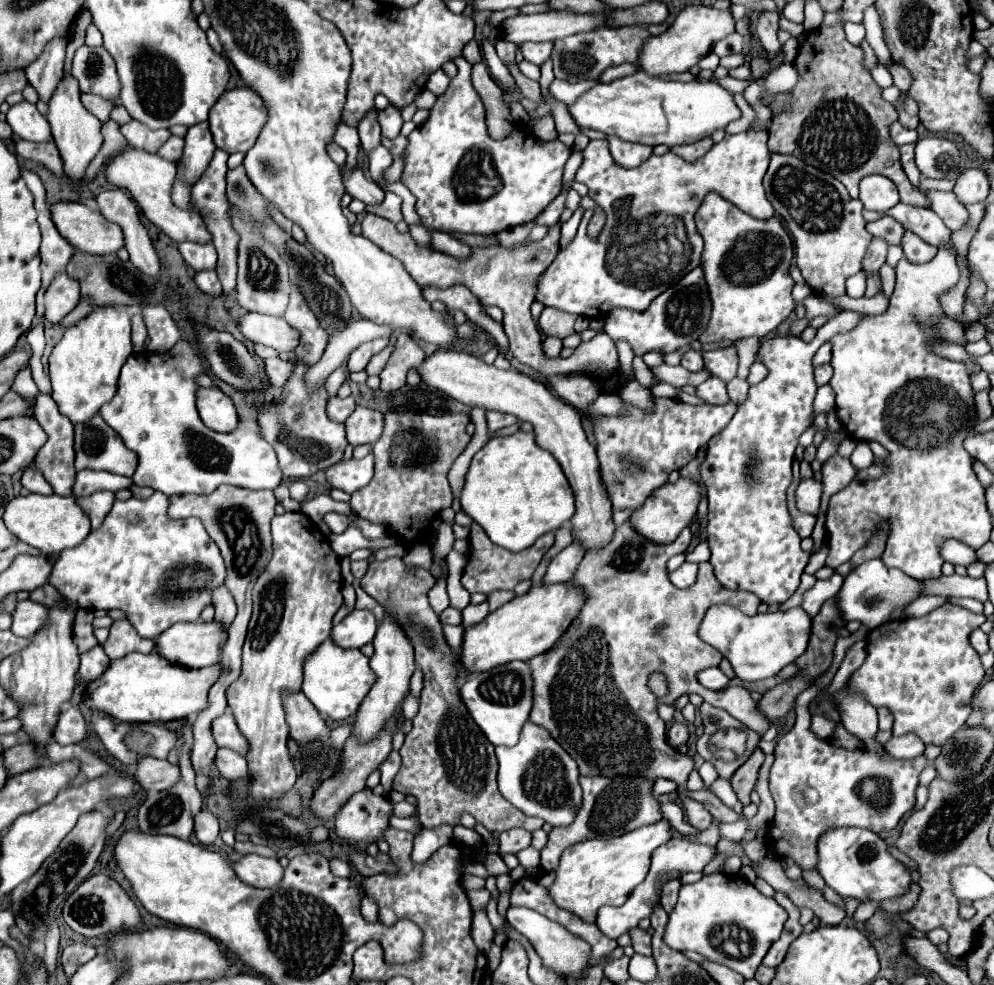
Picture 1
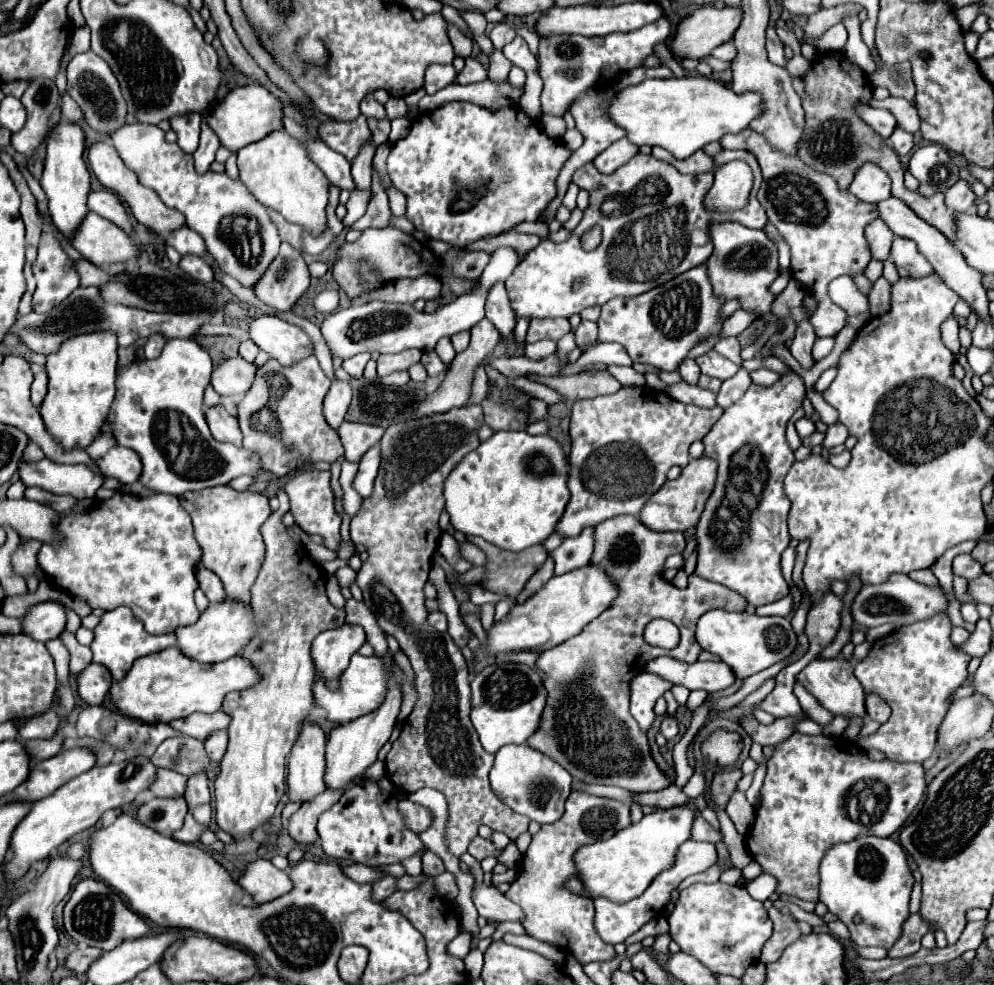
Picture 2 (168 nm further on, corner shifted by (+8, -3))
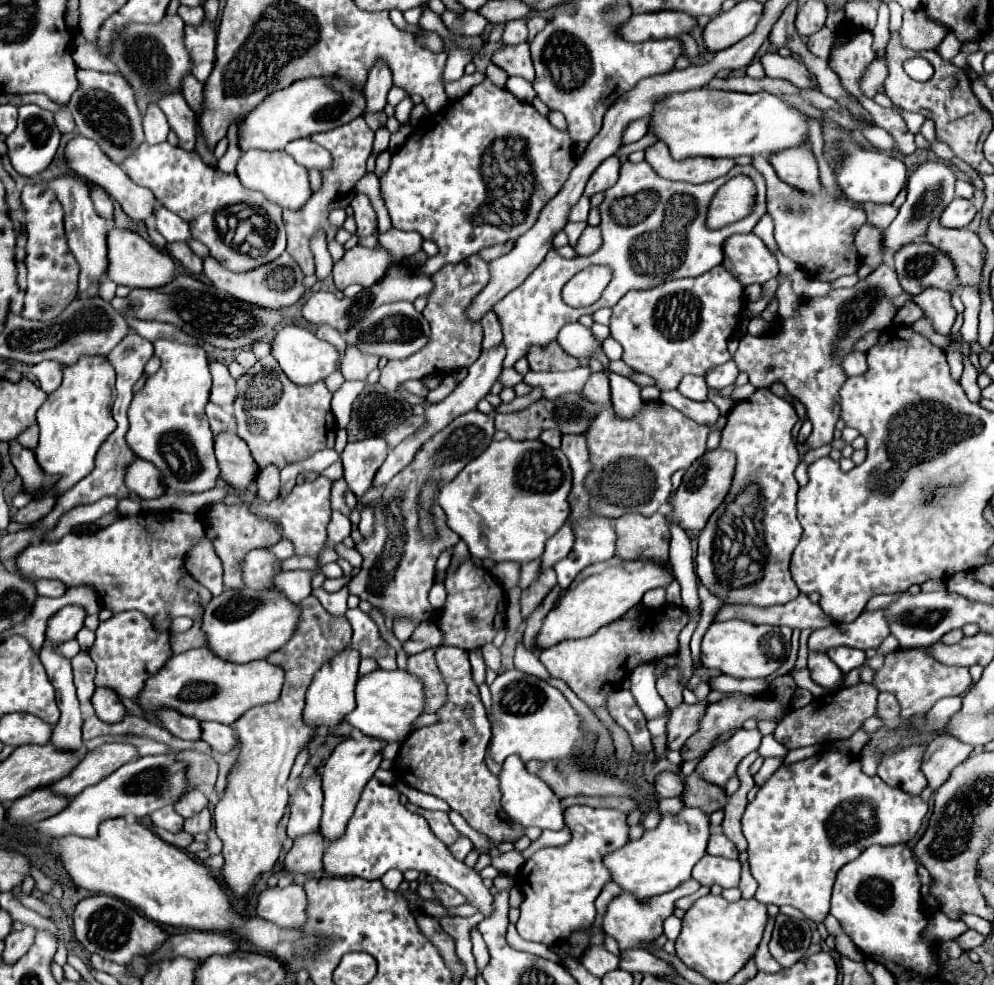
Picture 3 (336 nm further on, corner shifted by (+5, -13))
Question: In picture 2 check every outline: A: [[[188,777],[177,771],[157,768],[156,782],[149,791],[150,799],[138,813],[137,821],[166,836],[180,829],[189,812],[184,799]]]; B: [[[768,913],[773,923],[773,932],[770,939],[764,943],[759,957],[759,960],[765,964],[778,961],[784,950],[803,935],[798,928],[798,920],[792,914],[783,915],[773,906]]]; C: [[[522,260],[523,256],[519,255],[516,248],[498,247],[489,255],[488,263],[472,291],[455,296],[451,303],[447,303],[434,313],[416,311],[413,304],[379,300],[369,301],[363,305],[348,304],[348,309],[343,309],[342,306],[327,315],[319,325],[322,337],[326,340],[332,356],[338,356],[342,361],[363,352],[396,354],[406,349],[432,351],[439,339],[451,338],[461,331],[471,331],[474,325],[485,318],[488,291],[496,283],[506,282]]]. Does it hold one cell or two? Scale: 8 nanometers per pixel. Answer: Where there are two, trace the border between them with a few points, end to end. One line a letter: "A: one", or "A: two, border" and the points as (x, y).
A: two, border (182, 796), (167, 797), (152, 797)
B: one
C: one

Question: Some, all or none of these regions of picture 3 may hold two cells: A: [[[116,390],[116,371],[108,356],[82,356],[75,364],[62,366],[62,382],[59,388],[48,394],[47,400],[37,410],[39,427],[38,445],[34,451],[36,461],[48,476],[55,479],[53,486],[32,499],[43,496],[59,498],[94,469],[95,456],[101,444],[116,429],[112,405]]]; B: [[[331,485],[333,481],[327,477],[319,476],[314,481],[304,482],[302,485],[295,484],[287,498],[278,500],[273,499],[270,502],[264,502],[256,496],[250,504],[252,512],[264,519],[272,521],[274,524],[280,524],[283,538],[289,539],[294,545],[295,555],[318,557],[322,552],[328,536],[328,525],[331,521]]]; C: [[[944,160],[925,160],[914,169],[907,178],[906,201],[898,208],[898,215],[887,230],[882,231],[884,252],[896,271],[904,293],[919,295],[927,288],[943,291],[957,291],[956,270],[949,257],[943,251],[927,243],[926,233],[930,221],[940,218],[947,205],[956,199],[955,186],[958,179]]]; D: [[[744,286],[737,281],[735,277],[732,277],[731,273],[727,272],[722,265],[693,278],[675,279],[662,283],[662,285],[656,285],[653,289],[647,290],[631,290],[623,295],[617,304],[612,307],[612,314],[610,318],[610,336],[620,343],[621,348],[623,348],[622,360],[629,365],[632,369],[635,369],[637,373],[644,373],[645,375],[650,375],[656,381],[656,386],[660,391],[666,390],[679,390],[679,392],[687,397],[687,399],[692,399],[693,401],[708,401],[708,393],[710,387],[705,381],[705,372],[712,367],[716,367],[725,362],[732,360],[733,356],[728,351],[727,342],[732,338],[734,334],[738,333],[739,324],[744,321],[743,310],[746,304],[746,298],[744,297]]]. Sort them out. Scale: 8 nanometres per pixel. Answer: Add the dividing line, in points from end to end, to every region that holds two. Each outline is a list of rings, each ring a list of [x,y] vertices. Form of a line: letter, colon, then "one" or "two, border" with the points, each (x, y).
A: one
B: one
C: two, border (924, 239), (905, 244), (890, 258)
D: two, border (703, 376), (687, 373), (680, 379), (676, 387), (677, 389)

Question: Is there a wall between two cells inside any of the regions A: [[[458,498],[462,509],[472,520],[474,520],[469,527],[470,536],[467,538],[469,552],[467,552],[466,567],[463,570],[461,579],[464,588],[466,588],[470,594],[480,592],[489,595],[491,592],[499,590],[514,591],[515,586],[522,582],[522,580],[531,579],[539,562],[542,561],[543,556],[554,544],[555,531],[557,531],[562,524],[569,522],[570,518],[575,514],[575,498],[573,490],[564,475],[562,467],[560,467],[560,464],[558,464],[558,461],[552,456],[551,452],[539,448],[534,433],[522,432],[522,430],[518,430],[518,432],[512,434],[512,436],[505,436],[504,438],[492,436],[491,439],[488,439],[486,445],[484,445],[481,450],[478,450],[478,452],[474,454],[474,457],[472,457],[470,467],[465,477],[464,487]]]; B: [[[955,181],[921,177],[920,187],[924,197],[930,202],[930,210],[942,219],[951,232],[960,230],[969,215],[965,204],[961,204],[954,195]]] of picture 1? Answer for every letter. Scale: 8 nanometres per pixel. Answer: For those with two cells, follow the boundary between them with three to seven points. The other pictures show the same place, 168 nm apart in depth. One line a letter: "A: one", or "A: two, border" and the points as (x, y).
A: two, border (474, 522), (497, 546), (515, 552), (529, 547), (543, 533), (554, 532)
B: two, border (922, 191), (928, 189), (952, 191)

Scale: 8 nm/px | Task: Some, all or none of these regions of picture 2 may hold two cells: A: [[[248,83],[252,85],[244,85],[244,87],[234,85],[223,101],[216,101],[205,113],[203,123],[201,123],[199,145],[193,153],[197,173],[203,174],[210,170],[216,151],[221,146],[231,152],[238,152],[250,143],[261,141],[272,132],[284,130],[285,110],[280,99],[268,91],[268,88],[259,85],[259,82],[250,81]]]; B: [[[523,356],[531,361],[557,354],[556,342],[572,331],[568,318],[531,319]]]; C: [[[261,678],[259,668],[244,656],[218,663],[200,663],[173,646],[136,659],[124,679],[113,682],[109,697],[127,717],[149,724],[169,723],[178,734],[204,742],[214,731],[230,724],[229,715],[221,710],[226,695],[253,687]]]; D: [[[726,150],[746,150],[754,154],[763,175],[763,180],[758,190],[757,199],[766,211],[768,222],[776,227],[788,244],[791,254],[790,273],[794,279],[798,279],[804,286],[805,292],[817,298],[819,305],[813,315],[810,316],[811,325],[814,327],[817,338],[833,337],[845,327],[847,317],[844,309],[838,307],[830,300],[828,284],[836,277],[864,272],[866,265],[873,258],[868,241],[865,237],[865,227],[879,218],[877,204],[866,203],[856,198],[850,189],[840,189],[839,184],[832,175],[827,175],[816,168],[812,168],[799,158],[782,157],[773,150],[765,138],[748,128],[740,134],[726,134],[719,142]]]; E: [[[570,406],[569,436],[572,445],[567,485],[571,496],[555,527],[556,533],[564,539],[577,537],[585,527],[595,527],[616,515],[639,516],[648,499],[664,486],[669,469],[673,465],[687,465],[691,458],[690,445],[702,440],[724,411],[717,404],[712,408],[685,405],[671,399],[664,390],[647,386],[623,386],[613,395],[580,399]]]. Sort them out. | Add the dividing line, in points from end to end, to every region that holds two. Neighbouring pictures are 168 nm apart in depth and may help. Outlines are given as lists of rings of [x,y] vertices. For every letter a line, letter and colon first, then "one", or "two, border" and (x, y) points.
A: two, border (204, 118), (214, 132), (221, 145)
B: two, border (555, 342), (545, 338), (526, 344)
C: two, border (221, 710), (210, 713), (196, 711), (183, 717), (174, 718), (169, 723)
D: one
E: one

